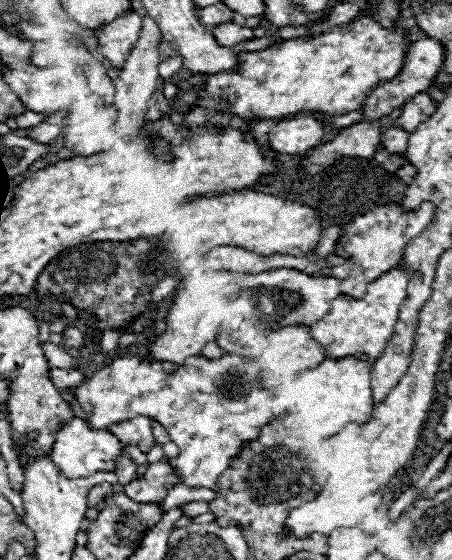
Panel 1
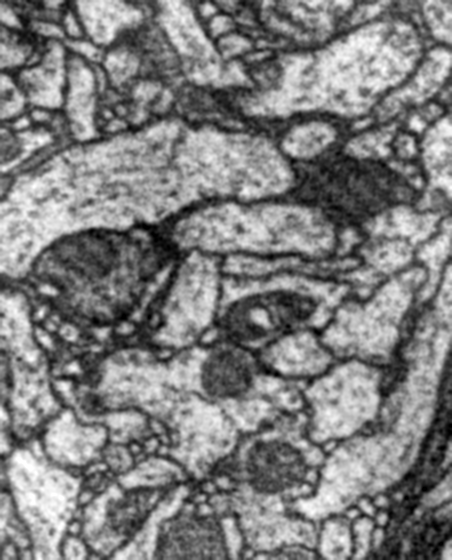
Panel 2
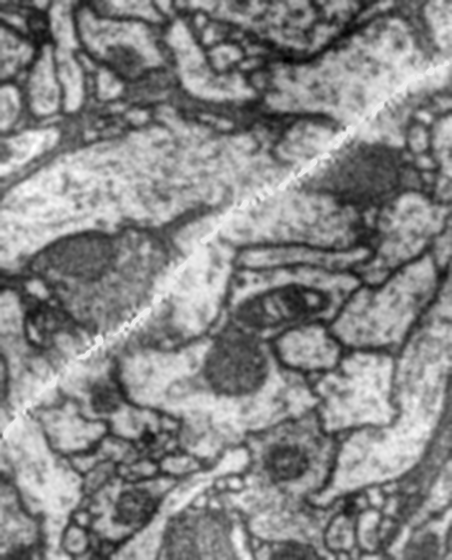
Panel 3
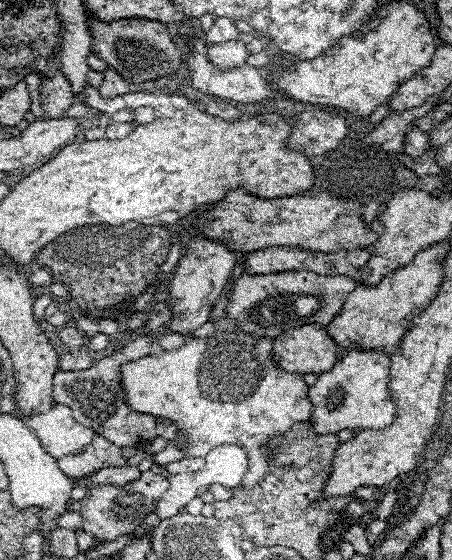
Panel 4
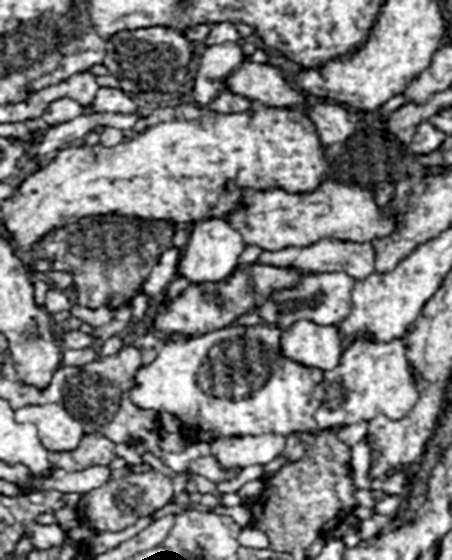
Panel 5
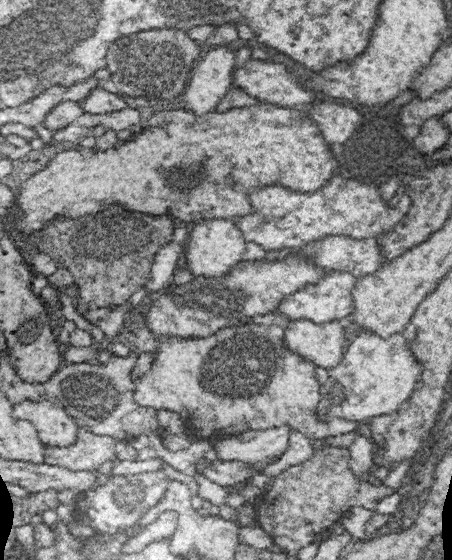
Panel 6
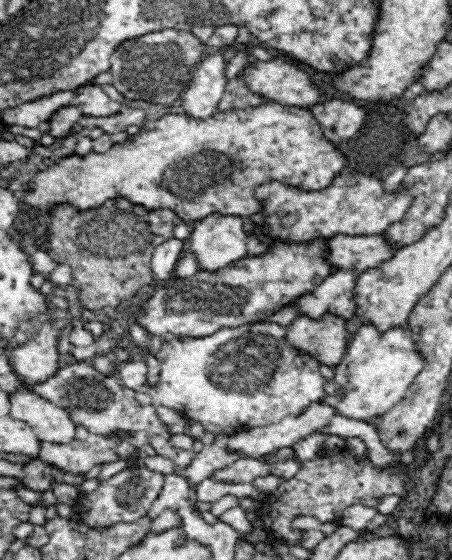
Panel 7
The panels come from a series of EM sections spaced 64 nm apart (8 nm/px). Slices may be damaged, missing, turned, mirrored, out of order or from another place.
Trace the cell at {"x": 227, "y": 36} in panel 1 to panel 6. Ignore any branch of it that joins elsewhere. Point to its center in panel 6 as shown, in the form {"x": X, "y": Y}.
{"x": 213, "y": 78}

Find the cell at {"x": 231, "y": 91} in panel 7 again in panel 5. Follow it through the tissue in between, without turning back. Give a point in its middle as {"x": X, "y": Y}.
{"x": 228, "y": 103}

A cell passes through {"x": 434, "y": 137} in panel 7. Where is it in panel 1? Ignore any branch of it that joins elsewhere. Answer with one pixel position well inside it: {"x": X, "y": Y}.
{"x": 396, "y": 140}

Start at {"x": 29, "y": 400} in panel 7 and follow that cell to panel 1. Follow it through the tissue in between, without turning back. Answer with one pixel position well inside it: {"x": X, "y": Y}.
{"x": 80, "y": 452}

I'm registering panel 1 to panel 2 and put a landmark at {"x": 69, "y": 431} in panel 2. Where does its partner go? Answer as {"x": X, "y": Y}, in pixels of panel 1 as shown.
{"x": 74, "y": 439}

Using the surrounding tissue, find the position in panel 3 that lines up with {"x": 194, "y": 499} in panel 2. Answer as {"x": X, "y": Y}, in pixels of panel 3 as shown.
{"x": 201, "y": 493}

